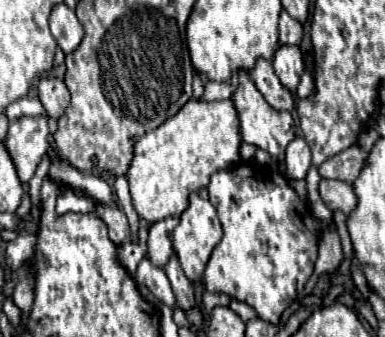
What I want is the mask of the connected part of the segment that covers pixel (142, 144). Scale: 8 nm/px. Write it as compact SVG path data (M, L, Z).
M190 99L174 117L170 117L170 121L164 121L158 129L142 135L142 139L136 139L134 159L128 171L128 183L130 183L130 193L136 213L144 217L150 225L164 217L180 215L188 205L190 193L198 193L202 187L206 187L210 183L212 173L236 165L238 161L242 163L240 145L242 145L242 137L238 133L238 113L234 109L232 99L224 99L224 101Z

